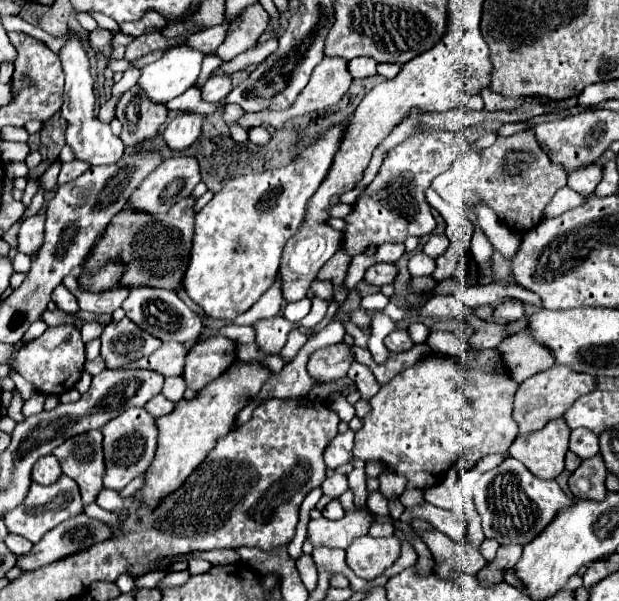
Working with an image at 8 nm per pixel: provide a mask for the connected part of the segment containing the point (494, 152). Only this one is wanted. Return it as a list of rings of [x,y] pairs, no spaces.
[[[521,131],[511,137],[499,137],[481,153],[481,167],[477,173],[477,193],[495,209],[499,219],[515,233],[527,233],[541,217],[549,199],[557,189],[567,185],[567,171],[563,165],[551,163],[549,155],[539,147],[531,131]]]

